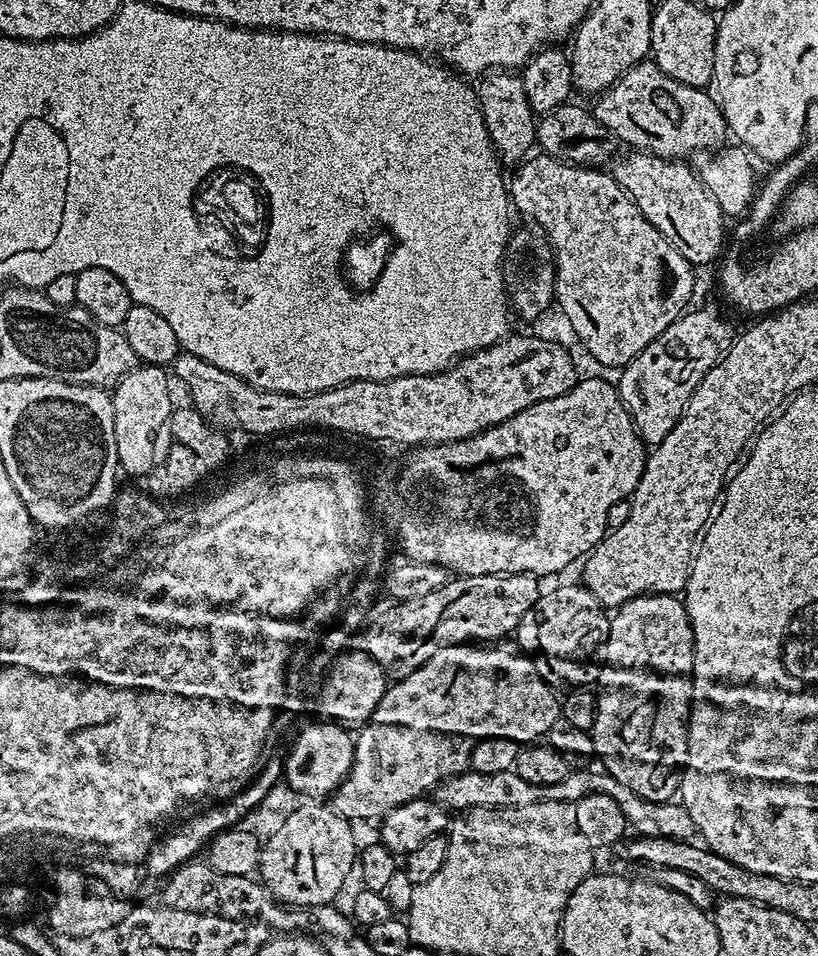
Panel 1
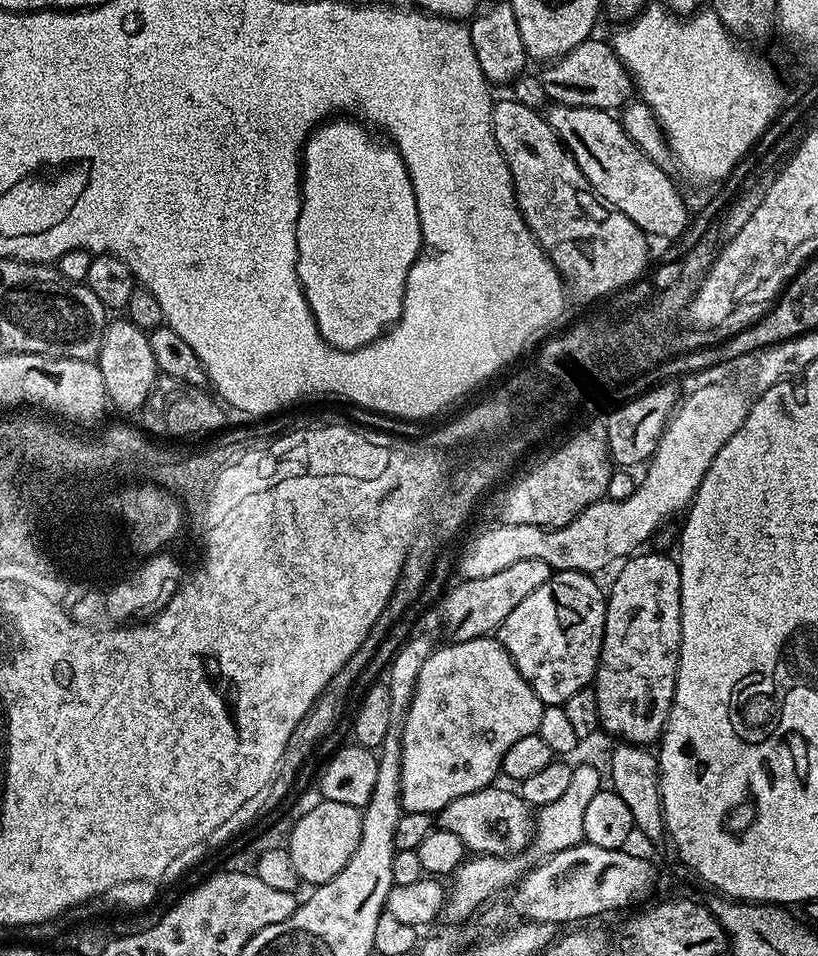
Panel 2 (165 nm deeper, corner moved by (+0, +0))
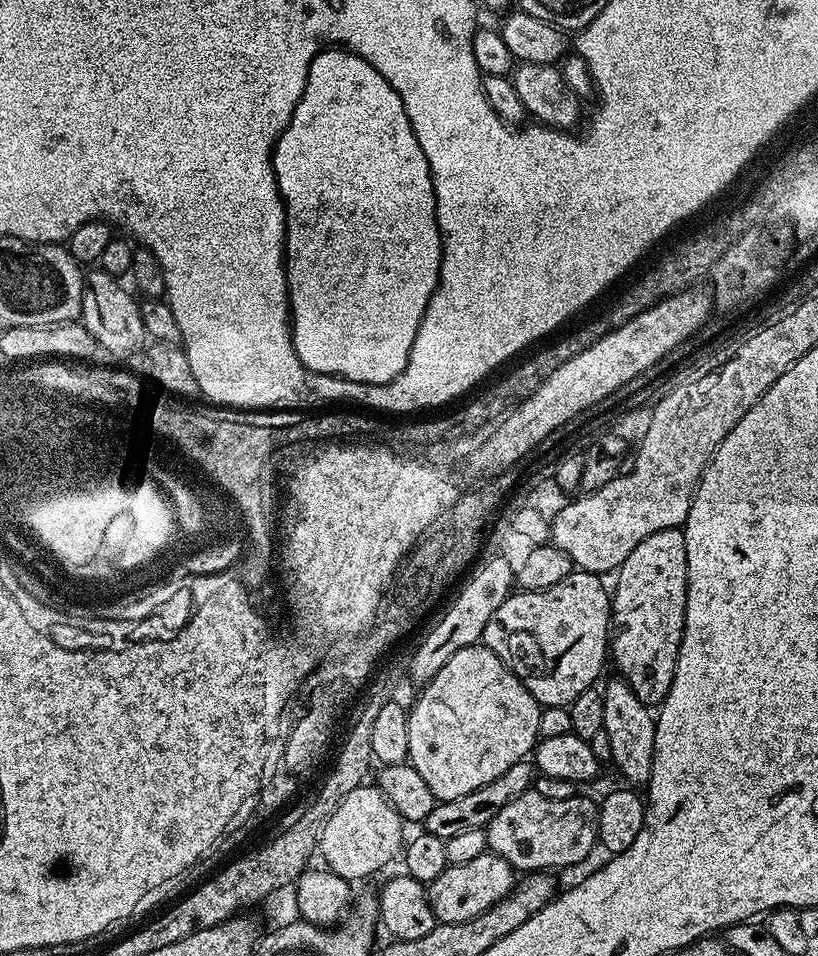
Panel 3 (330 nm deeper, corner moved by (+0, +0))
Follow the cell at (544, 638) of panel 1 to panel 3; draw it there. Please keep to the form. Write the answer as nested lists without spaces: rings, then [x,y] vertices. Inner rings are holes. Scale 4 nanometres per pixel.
[[[574,570],[562,582],[546,590],[526,592],[513,591],[494,610],[494,618],[486,622],[483,645],[492,651],[501,662],[510,669],[530,690],[530,694],[545,708],[563,708],[574,702],[578,694],[597,683],[600,671],[604,668],[604,656],[610,652],[610,621],[612,619],[612,601],[609,589],[595,572]]]

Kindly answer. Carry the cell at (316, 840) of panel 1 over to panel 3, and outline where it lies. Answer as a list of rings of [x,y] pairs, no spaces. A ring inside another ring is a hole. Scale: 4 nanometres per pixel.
[[[368,787],[350,790],[350,794],[342,798],[342,806],[330,814],[330,822],[326,822],[320,839],[318,852],[321,857],[324,855],[327,871],[349,882],[364,880],[382,871],[395,856],[397,859],[401,855],[406,843],[406,821],[378,787]]]

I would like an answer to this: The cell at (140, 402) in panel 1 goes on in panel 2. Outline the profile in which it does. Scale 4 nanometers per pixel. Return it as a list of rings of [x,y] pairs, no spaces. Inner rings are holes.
[[[127,318],[116,320],[113,324],[111,321],[104,330],[98,363],[102,370],[102,382],[106,386],[109,405],[120,412],[139,413],[146,398],[152,393],[158,375],[154,354],[150,351],[148,333],[134,326]]]

